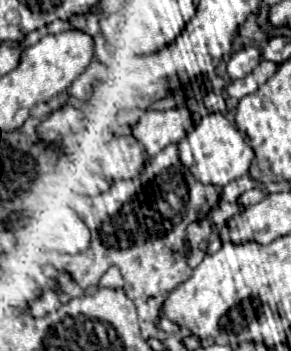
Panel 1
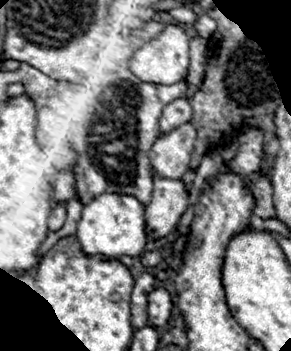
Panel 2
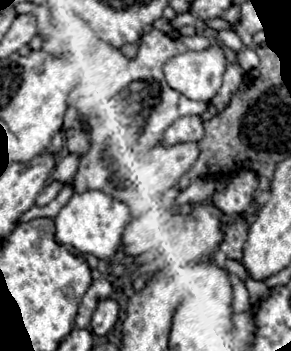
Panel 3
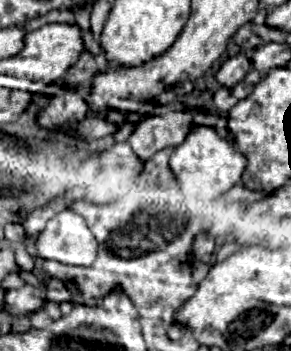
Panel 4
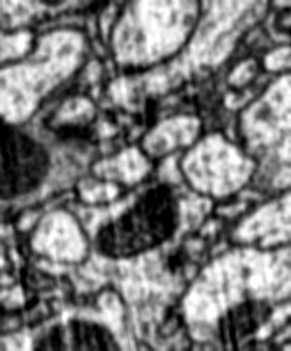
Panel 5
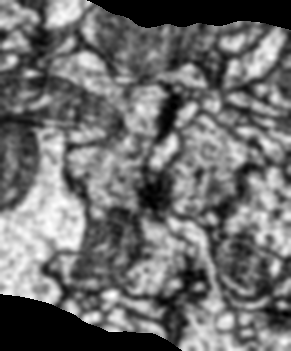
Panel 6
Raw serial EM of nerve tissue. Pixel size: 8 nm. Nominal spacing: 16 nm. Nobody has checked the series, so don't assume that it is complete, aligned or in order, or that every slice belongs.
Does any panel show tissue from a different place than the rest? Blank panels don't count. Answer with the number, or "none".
6

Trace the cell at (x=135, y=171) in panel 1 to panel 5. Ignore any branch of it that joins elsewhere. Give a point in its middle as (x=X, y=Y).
(x=129, y=167)

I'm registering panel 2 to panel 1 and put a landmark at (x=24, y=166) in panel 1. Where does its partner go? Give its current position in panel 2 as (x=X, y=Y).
(x=244, y=94)

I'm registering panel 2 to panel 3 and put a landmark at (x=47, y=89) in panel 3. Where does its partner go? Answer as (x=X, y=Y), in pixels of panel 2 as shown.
(x=12, y=136)

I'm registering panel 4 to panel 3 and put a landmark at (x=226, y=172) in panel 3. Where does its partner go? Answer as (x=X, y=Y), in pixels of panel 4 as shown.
(x=62, y=134)

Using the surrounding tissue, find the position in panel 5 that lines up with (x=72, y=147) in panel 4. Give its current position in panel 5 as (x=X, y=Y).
(x=81, y=148)

